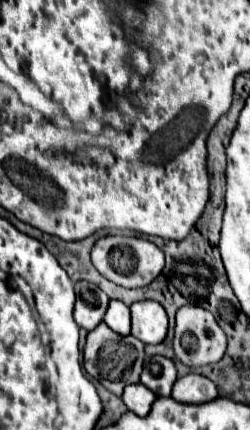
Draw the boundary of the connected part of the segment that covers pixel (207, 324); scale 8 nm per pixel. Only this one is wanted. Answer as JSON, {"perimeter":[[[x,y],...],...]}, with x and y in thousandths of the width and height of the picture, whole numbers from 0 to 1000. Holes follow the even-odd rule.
{"perimeter":[[[740,709],[708,723],[700,742],[692,816],[724,844],[804,853],[868,844],[900,826],[908,784],[828,719]],[[732,793],[772,793],[772,802],[732,802]]]}

